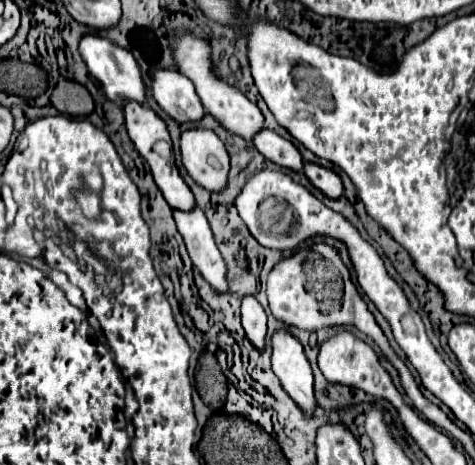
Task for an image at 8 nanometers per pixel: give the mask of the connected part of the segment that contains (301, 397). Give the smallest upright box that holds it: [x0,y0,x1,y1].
[271,329,317,413]

